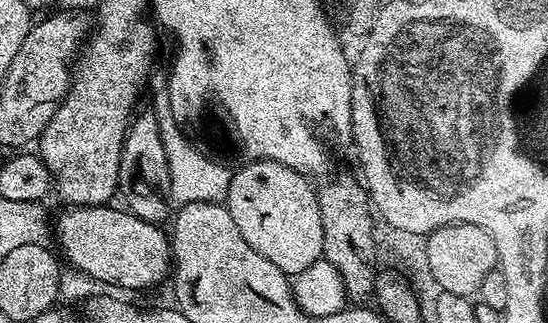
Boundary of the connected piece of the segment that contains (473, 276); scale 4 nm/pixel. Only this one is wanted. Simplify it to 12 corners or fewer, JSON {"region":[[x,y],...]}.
{"region":[[453,223],[425,236],[439,289],[477,296],[498,267],[480,225]]}

